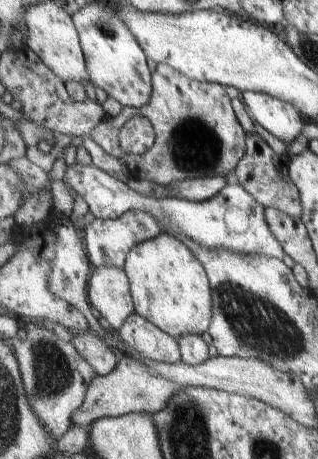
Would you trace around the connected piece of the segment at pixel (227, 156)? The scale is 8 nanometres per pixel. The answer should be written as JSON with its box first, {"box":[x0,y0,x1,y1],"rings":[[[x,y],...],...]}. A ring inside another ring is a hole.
{"box":[90,63,247,186],"rings":[[[168,63],[156,65],[153,72],[153,92],[150,103],[139,108],[125,106],[117,116],[106,117],[102,120],[94,128],[90,137],[94,138],[96,143],[99,143],[110,155],[124,161],[131,176],[150,180],[163,186],[170,186],[176,181],[185,179],[231,176],[240,160],[247,154],[247,134],[244,132],[244,127],[240,125],[240,121],[236,119],[236,113],[232,109],[232,98],[228,97],[223,85],[196,81]],[[136,116],[147,117],[156,132],[155,144],[142,155],[126,153],[119,144],[119,133],[124,129],[124,124]]]}

